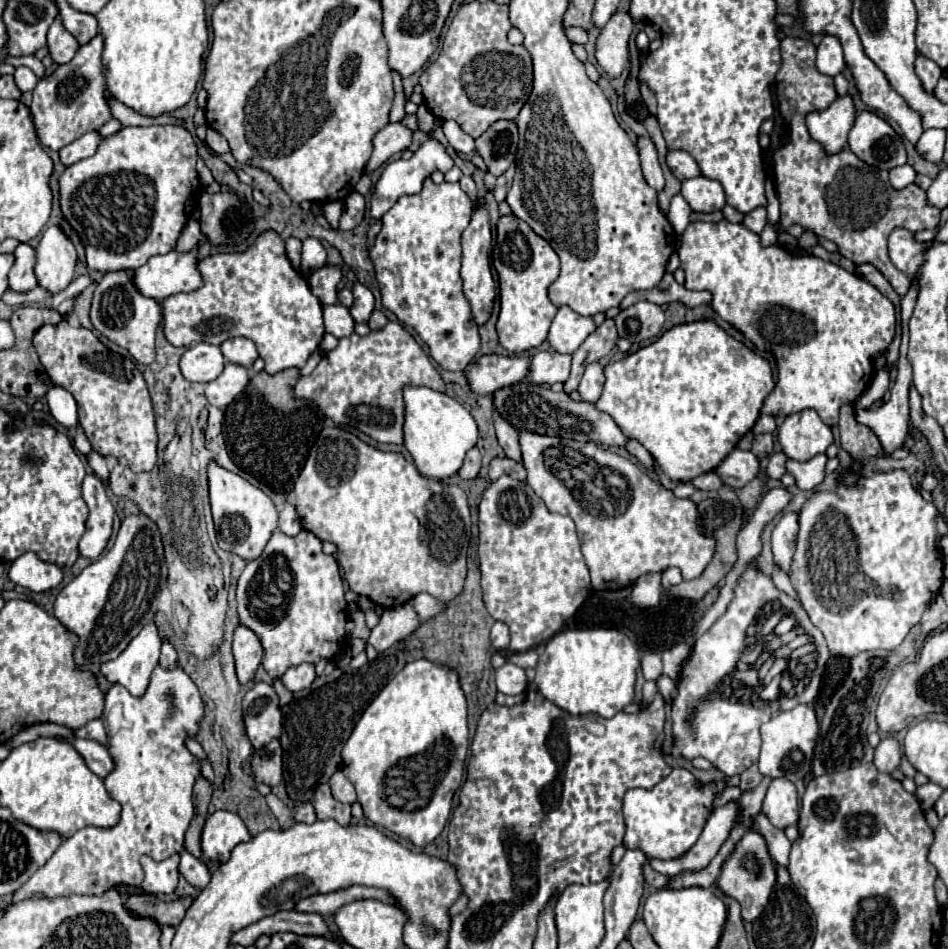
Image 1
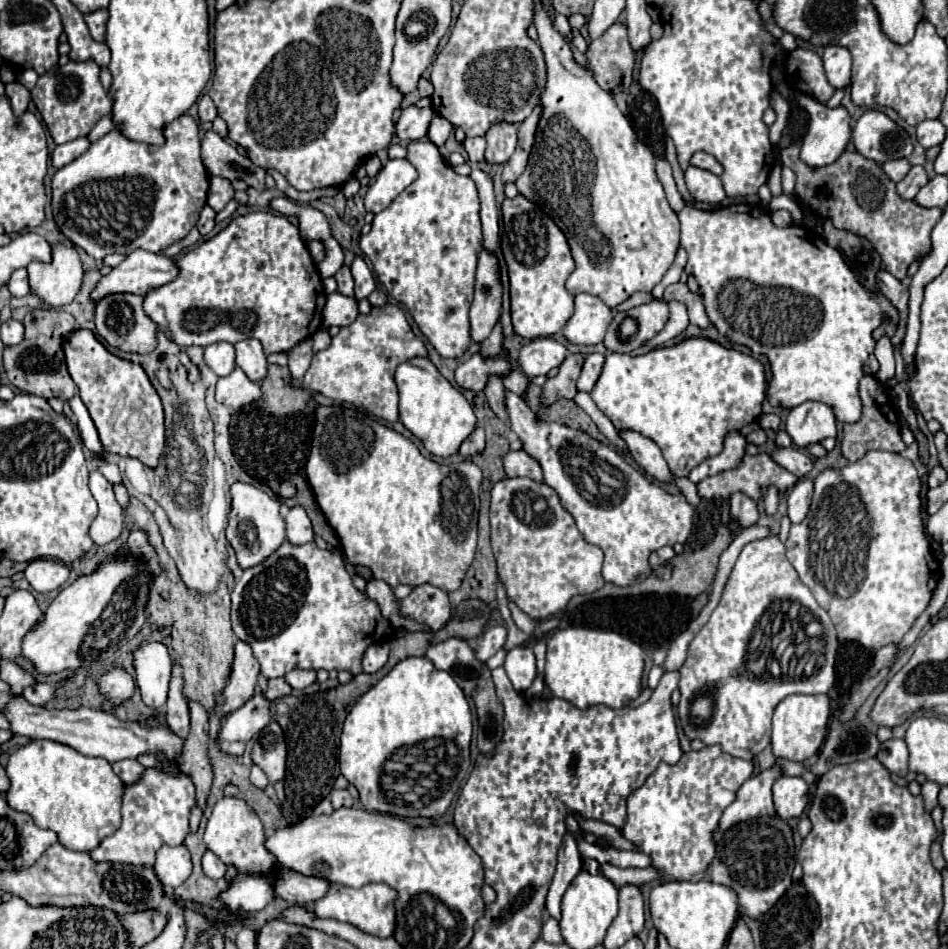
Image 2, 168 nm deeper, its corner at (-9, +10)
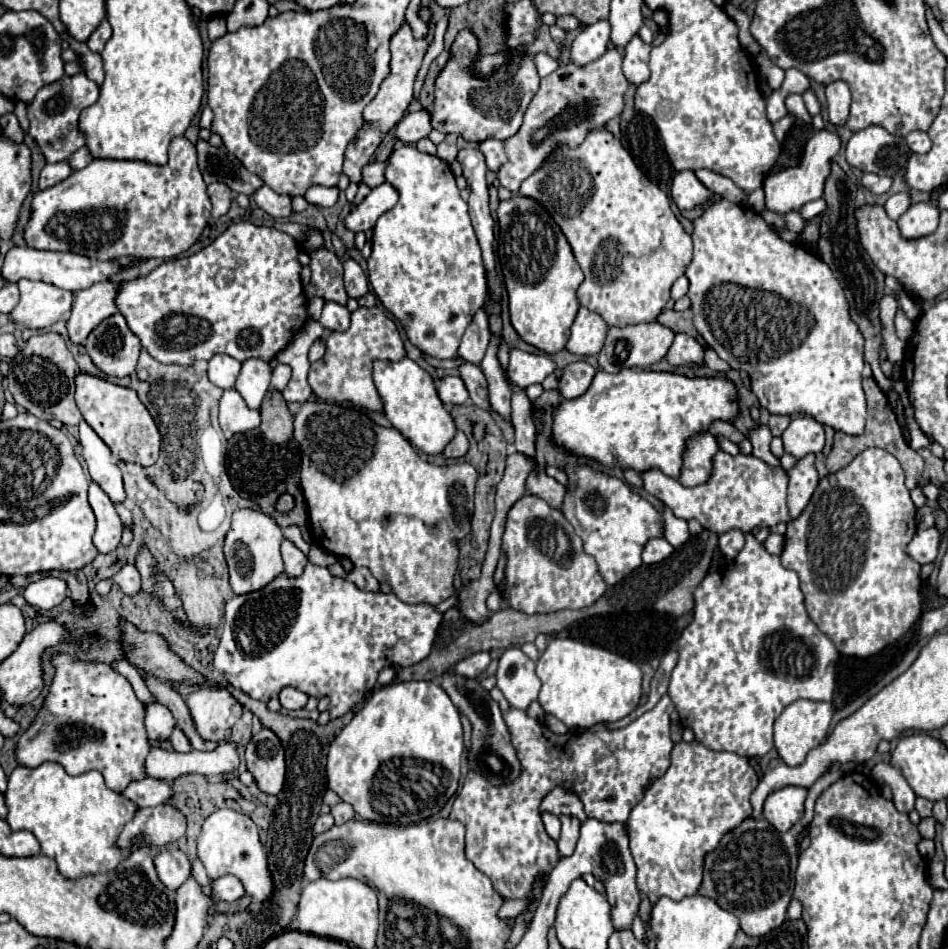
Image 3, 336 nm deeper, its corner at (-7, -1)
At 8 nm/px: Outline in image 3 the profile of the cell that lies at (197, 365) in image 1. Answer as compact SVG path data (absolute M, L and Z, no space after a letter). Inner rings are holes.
M214 355L208 361L208 379L220 389L234 387L238 373L240 373L240 361L232 359L230 355Z

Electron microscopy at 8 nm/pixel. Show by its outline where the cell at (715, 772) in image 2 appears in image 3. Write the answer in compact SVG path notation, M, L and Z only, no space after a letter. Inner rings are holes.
M700 741L676 743L672 751L670 769L650 785L642 801L630 811L626 823L630 837L630 851L638 867L636 875L638 889L646 893L652 903L656 903L660 897L670 897L672 901L680 901L684 897L696 895L702 883L706 853L716 849L726 831L738 827L744 819L750 817L752 813L750 793L756 785L758 777L748 759L738 757L734 753L714 753L706 749Z

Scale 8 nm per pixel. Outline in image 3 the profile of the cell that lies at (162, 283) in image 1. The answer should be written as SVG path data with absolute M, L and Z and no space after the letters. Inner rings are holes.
M118 281L94 283L92 287L78 291L68 317L68 333L74 343L84 343L102 319L116 313L116 291L120 291Z

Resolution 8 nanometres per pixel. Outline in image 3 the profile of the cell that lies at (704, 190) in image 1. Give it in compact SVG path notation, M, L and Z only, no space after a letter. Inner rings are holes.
M694 171L676 173L670 193L678 209L694 209L712 197L712 191L698 181Z

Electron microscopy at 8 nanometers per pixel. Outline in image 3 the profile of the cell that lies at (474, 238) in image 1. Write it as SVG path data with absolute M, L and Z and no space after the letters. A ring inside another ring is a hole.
M480 307L480 311L476 311L472 323L468 325L468 329L466 329L464 337L462 337L458 355L464 357L468 363L480 365L480 361L484 359L484 353L488 349L488 343L490 343L488 317L486 317L484 307Z

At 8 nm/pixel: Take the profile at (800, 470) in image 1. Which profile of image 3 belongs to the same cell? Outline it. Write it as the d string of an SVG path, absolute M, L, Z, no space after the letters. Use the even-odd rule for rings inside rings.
M758 425L752 433L750 433L750 441L752 441L752 453L754 457L762 459L764 463L768 463L770 467L780 467L780 459L770 451L770 441L772 441L772 433L768 427Z

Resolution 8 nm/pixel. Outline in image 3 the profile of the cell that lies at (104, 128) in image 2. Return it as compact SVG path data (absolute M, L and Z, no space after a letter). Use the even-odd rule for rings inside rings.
M80 147L80 149L68 159L68 163L70 163L72 169L82 169L82 167L86 167L90 161L92 161L92 155L90 155L88 147Z

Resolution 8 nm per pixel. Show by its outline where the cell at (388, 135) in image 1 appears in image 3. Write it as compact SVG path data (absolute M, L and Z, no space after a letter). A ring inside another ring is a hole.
M428 111L406 113L396 125L396 137L404 143L418 143L422 137L428 137L432 131Z

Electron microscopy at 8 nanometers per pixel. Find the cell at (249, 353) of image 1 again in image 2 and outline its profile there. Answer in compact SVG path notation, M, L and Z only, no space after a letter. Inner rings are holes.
M242 340L236 344L236 364L252 382L262 382L266 378L266 354L258 340Z

